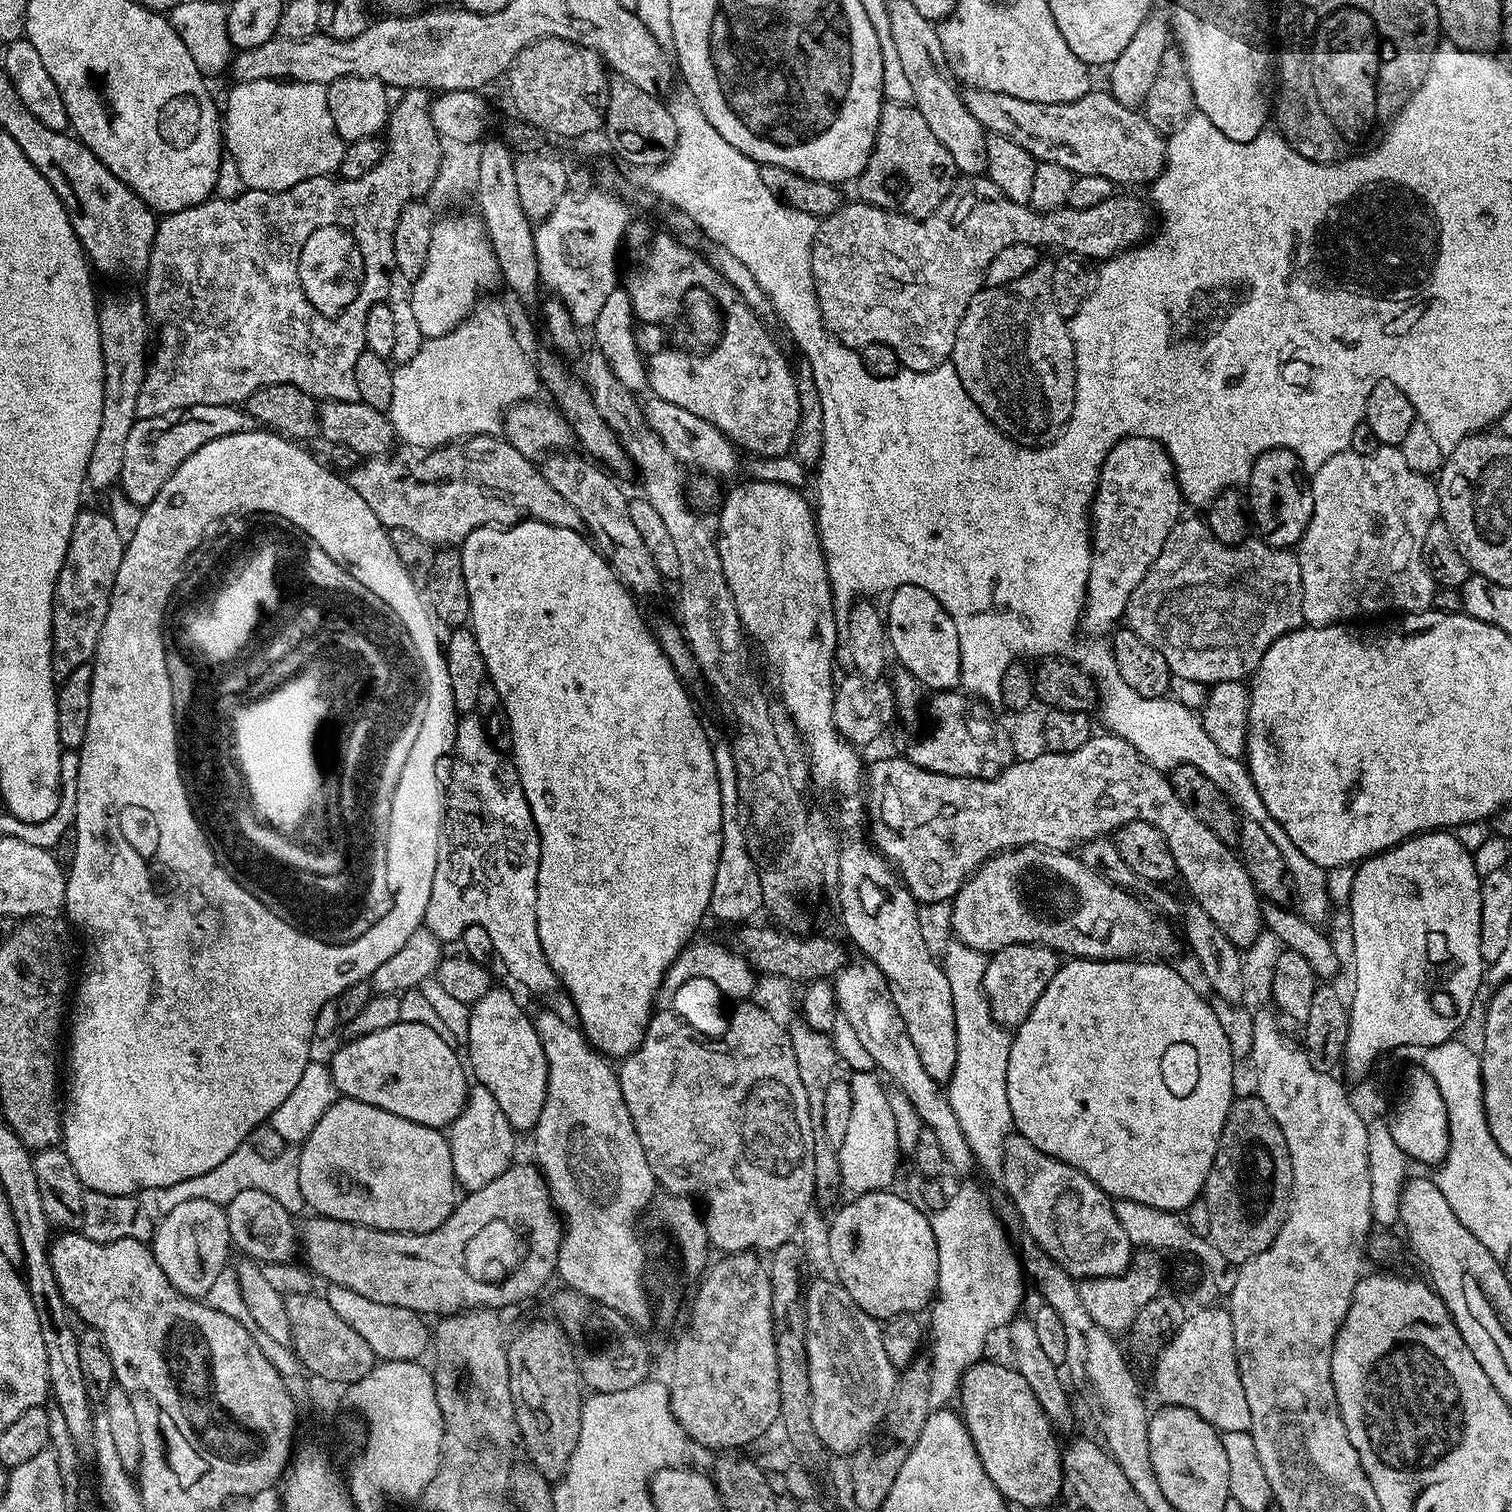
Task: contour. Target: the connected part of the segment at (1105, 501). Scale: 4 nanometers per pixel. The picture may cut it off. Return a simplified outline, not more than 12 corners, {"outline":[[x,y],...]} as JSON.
{"outline":[[1158,441],[1108,451],[1083,631],[1107,633],[1182,519]]}

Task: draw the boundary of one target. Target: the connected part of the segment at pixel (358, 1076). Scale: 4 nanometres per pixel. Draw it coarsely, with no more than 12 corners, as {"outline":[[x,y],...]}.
{"outline":[[399,1023],[330,1059],[341,1097],[444,1130],[468,1102],[457,1049]]}

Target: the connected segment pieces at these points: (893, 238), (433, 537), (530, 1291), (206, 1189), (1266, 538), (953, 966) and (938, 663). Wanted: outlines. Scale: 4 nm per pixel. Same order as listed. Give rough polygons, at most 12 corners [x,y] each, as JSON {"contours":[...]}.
{"contours":[[[987,175],[923,218],[819,221],[825,328],[910,372],[951,357],[1011,244],[1103,262],[1147,237],[1114,194],[1039,213]],[[499,435],[400,446],[346,479],[433,546],[578,510]],[[513,1163],[429,1232],[313,1215],[307,1267],[372,1302],[505,1310],[557,1275],[562,1217]],[[250,1146],[226,1162],[155,1189],[160,1200],[202,1198],[227,1206],[262,1190],[290,1210],[305,1207],[299,1151],[262,1158]],[[1290,448],[1252,462],[1251,519],[1271,548],[1299,545],[1312,485]],[[942,955],[958,1030],[946,1095],[976,1168],[999,1173],[1014,1125],[1012,1045],[984,993],[988,956]],[[891,589],[899,667],[933,693],[960,684],[954,618],[930,590]]]}

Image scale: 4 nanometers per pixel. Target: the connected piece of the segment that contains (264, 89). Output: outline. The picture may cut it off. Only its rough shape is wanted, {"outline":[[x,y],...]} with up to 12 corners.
{"outline":[[237,83],[222,140],[245,189],[335,173],[322,84]]}

